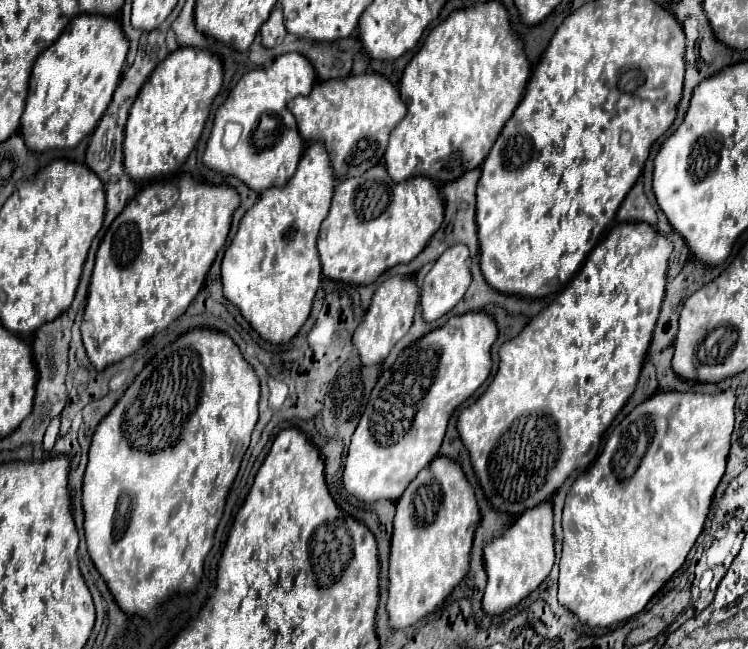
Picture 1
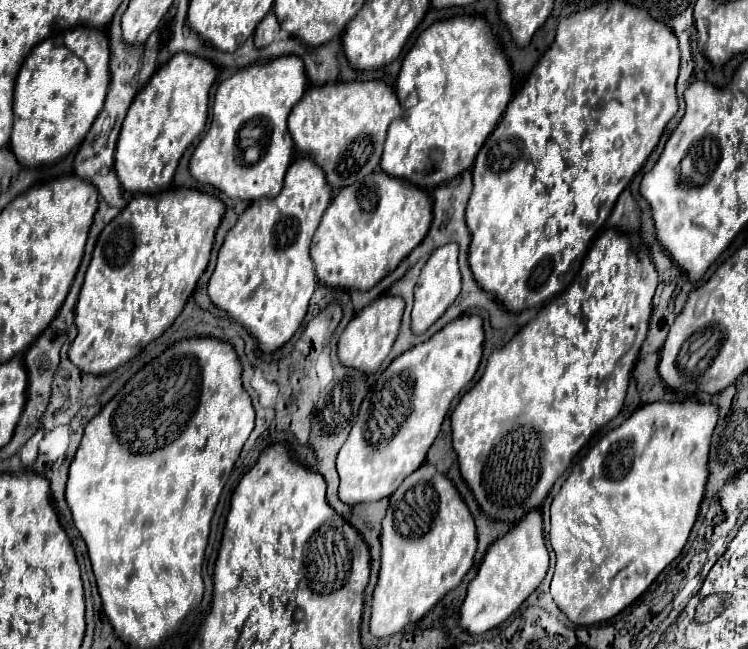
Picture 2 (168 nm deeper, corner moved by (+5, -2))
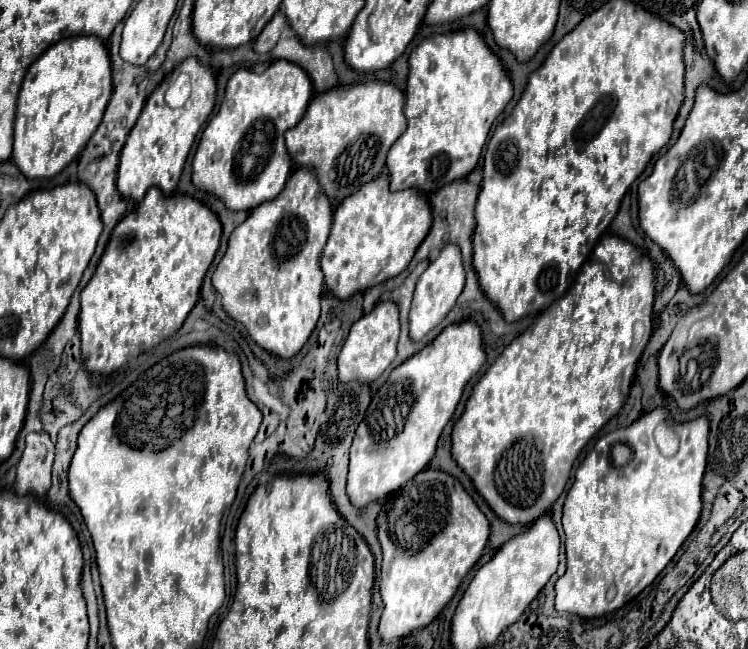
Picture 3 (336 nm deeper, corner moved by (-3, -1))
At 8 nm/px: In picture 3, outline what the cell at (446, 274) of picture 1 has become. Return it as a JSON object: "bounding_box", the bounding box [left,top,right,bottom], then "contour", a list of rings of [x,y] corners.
{"bounding_box":[409,244,465,342],"contour":[[[449,244],[441,250],[441,254],[427,266],[427,270],[419,276],[411,310],[409,310],[409,336],[413,342],[419,342],[431,328],[435,328],[455,306],[459,294],[465,286],[465,270],[461,262],[461,250],[455,244]]]}

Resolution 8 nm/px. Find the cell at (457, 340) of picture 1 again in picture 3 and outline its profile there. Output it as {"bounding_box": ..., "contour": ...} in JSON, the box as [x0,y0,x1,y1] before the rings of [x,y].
{"bounding_box":[347,320,485,508],"contour":[[[467,320],[447,326],[431,344],[389,374],[357,426],[351,446],[347,494],[357,508],[365,508],[369,502],[385,498],[417,472],[425,470],[435,454],[445,424],[451,420],[461,400],[465,384],[483,364],[485,352],[481,348],[481,330],[475,322]]]}

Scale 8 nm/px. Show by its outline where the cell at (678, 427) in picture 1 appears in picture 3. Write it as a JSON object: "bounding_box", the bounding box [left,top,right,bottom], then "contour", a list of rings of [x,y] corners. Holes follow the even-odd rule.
{"bounding_box":[555,408,709,618],"contour":[[[655,408],[631,426],[617,428],[599,438],[593,450],[579,464],[575,482],[567,492],[563,506],[567,570],[555,582],[555,608],[559,612],[571,612],[581,618],[597,618],[617,610],[625,602],[625,596],[627,602],[633,600],[659,576],[695,528],[701,514],[701,482],[707,464],[709,420],[701,416],[697,420],[677,424],[675,432],[679,436],[679,450],[671,458],[659,452],[653,438],[653,430],[667,420],[667,410]],[[595,450],[603,458],[595,458]]]}

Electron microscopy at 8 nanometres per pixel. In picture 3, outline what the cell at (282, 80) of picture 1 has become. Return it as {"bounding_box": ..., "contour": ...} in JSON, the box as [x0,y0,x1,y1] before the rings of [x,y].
{"bounding_box":[193,60,311,210],"contour":[[[275,60],[261,74],[239,68],[227,84],[219,112],[203,130],[193,158],[193,184],[223,200],[229,210],[253,210],[261,202],[273,200],[291,172],[283,134],[301,120],[311,96],[309,76],[289,60]]]}

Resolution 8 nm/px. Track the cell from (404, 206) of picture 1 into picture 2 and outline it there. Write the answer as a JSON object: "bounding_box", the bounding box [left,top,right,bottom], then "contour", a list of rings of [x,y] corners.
{"bounding_box":[311,171,433,291],"contour":[[[375,171],[341,189],[327,207],[311,243],[315,273],[329,287],[367,291],[423,241],[431,221],[433,203],[423,189]]]}

